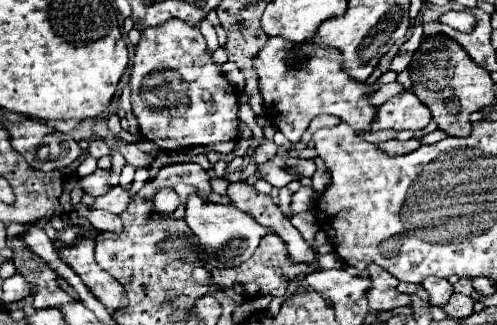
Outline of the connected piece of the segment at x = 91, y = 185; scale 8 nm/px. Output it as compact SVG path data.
M97 169L95 173L91 173L91 175L87 175L87 177L81 177L79 187L81 187L85 193L89 193L89 195L99 197L99 195L105 195L105 193L109 191L109 187L107 187L107 183L105 183L107 179L109 179L109 171Z

